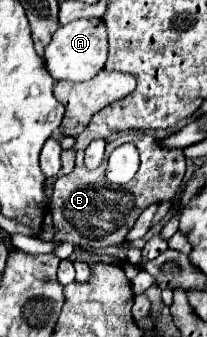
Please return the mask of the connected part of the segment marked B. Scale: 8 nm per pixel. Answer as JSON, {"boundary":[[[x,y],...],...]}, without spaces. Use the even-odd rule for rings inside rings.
{"boundary":[[[122,133],[114,141],[106,145],[106,155],[104,161],[98,169],[88,171],[84,167],[84,151],[76,151],[76,167],[72,173],[58,177],[52,185],[52,199],[50,199],[50,209],[52,209],[52,219],[56,227],[56,239],[66,241],[78,247],[118,247],[126,253],[128,261],[140,265],[142,261],[142,251],[136,247],[126,247],[126,235],[128,229],[136,223],[138,215],[152,203],[162,203],[162,201],[176,201],[180,195],[180,185],[184,179],[184,153],[182,149],[164,149],[160,147],[158,139],[146,133]],[[122,143],[134,143],[138,153],[140,153],[140,169],[136,177],[126,183],[126,185],[112,185],[106,179],[106,157],[112,153]]]}

